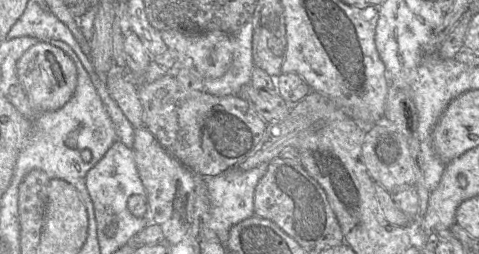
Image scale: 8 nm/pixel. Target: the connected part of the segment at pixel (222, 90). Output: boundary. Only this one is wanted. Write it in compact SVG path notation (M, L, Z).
M250 20L233 36L233 57L230 68L220 78L204 79L205 92L214 96L238 95L241 88L250 83L254 67L252 58L252 35L253 25Z

